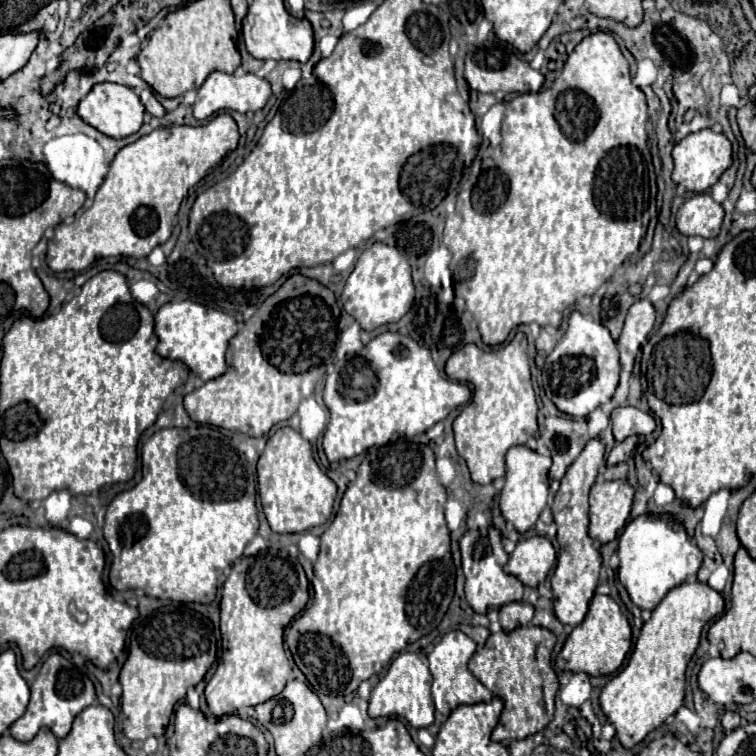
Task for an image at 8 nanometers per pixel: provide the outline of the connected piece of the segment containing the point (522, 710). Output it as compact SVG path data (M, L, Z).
M540 626L516 628L512 632L490 634L486 646L470 660L470 672L504 702L504 710L498 726L492 732L492 740L524 740L542 732L554 718L554 698L560 682L552 670L552 648L556 638L550 630Z

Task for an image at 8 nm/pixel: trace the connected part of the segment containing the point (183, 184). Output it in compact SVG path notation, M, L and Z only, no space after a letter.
M218 114L202 126L196 126L196 128L164 126L124 146L112 160L110 170L96 192L94 204L72 222L62 222L56 226L52 240L48 240L48 252L46 252L46 264L50 266L50 270L80 272L88 268L94 260L106 258L106 256L134 256L134 258L148 256L156 246L164 244L170 238L180 202L188 194L190 186L200 182L210 168L214 168L230 150L234 150L238 146L238 138L240 134L234 118L230 114Z

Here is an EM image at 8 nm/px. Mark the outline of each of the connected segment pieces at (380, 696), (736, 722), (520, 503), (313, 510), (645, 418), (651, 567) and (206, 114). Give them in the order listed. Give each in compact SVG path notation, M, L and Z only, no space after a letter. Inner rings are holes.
M402 651L390 664L386 676L376 684L370 696L370 718L398 716L404 718L412 728L428 728L434 722L434 702L432 702L432 674L422 657L416 653Z
M726 710L726 712L722 714L722 726L726 728L726 732L738 728L738 726L740 726L740 716L738 716L736 712L732 712L732 710Z
M512 446L506 454L506 484L500 492L500 510L502 516L514 524L514 528L524 534L528 528L532 528L540 516L540 512L546 508L548 500L548 470L550 470L550 458L540 456L538 452L526 448L526 446Z
M284 426L270 436L258 460L258 494L274 532L294 534L324 524L332 514L336 492L336 484L318 468L312 456L312 444L300 432Z
M634 406L616 408L610 416L610 422L612 422L612 430L614 430L616 440L624 440L632 434L646 436L646 434L652 434L656 428L654 418Z
M652 514L638 516L626 526L624 534L620 536L618 556L618 580L640 610L654 610L672 588L696 576L702 566L702 552L688 538L684 526L674 522L672 518L668 524L668 520Z
M212 72L206 82L198 88L198 96L196 96L196 102L194 102L194 116L198 120L206 120L210 118L212 114L216 114L218 110L238 110L242 114L246 112L256 112L256 110L262 110L268 102L268 98L272 96L272 90L270 90L270 82L264 80L264 78L258 78L256 74L250 74L250 72L234 72L234 74L226 74L226 72Z

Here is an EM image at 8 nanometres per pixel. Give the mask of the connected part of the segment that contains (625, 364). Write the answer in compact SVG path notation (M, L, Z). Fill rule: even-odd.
M642 298L638 302L634 302L628 310L620 340L618 350L620 350L620 364L622 364L622 372L628 376L632 372L635 358L639 354L642 344L645 343L648 332L654 326L654 318L656 318L656 310L654 304L650 302L650 298Z

